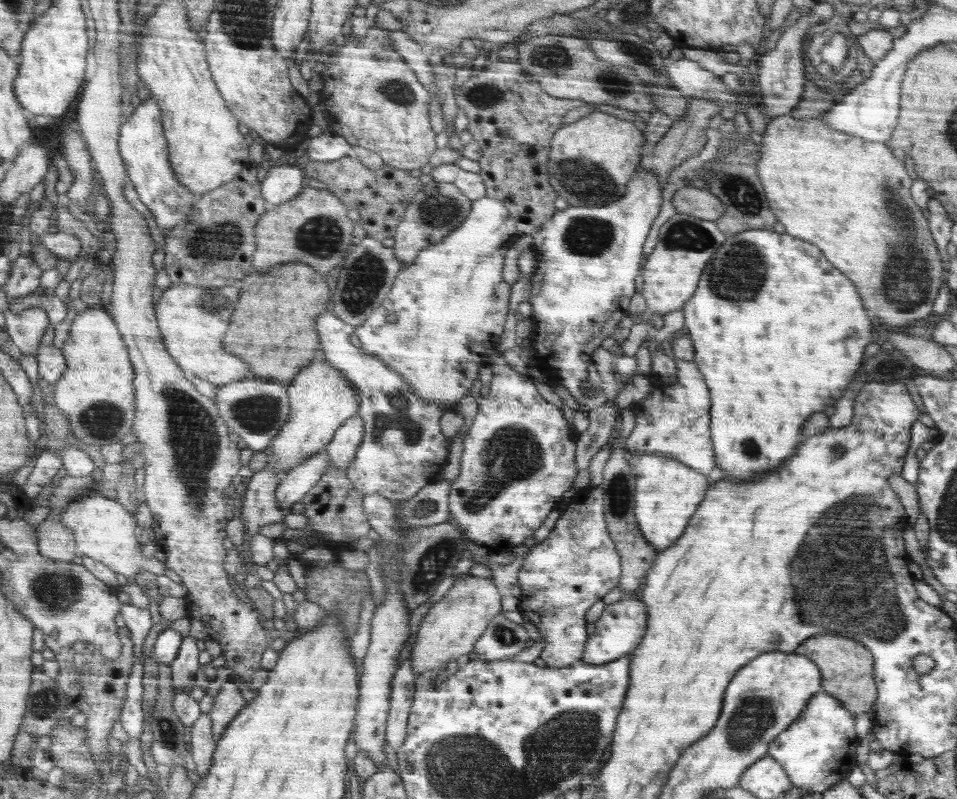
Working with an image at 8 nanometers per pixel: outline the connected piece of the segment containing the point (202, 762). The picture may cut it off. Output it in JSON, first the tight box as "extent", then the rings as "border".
{"extent":[191,714,218,779],"border":[[[202,714],[191,730],[192,752],[201,779],[206,779],[215,764],[218,742],[214,736],[214,720],[209,714]]]}

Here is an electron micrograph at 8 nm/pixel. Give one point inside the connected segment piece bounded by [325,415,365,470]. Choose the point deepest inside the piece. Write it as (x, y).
(342, 449)

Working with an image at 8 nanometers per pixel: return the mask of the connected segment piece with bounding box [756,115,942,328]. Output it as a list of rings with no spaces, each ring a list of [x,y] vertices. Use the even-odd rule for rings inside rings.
[[[791,115],[774,117],[762,134],[756,172],[765,190],[768,206],[772,208],[775,218],[786,226],[785,233],[790,236],[798,236],[800,240],[806,240],[806,242],[818,244],[818,248],[822,248],[822,252],[826,252],[826,256],[830,256],[830,260],[834,260],[834,264],[838,264],[838,268],[848,272],[846,276],[850,276],[850,280],[854,280],[854,284],[858,284],[858,292],[862,292],[862,300],[864,300],[866,308],[870,308],[876,316],[884,318],[882,324],[890,327],[910,328],[914,326],[914,322],[918,318],[926,318],[932,312],[934,300],[941,286],[940,252],[938,252],[934,238],[930,234],[929,219],[924,216],[923,209],[918,208],[918,204],[914,204],[913,196],[910,196],[912,180],[908,176],[908,170],[904,168],[902,162],[898,162],[892,156],[892,152],[890,152],[890,148],[886,148],[886,144],[876,144],[876,142],[870,142],[870,140],[864,140],[858,136],[836,132],[836,130],[828,128],[824,120],[816,117],[812,119],[796,119]]]

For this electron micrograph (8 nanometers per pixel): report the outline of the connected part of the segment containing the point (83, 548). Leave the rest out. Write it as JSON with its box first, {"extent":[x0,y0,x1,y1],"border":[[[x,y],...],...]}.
{"extent":[64,491,168,577],"border":[[[97,491],[78,498],[64,512],[64,523],[76,531],[81,555],[101,561],[116,573],[126,577],[138,576],[142,572],[152,572],[158,576],[166,574],[168,567],[166,562],[158,560],[155,556],[144,555],[142,542],[138,539],[140,531],[138,520],[113,495]]]}

